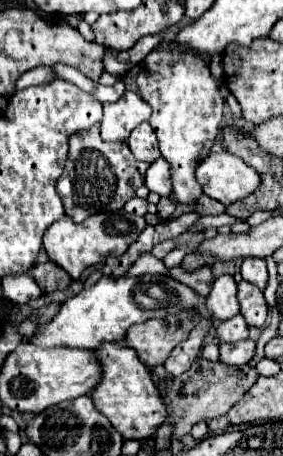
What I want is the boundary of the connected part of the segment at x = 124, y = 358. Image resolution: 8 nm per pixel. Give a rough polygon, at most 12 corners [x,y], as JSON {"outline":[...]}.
{"outline":[[97,349],[91,391],[123,439],[149,439],[167,411],[137,353]]}

